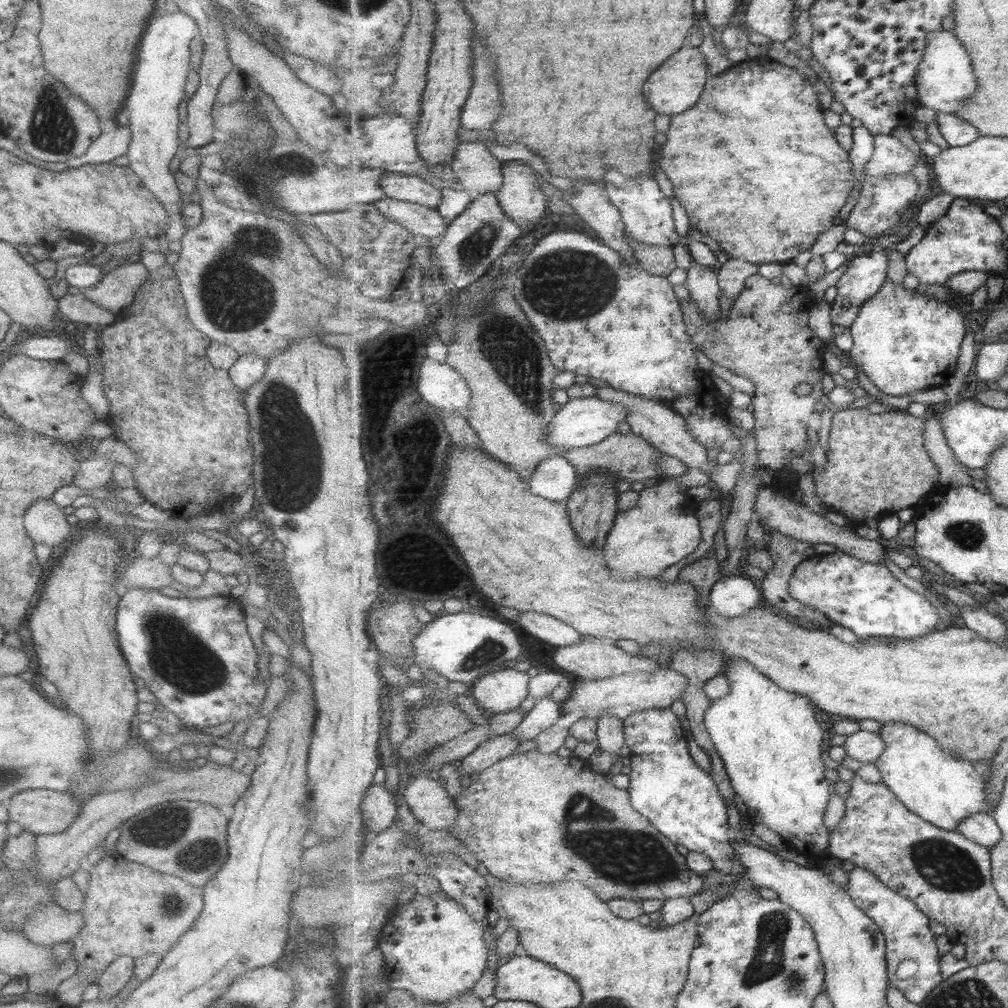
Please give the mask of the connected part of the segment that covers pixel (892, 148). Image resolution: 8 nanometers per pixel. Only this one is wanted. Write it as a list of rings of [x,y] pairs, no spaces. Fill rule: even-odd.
[[[879,135],[875,140],[875,151],[871,161],[866,165],[866,175],[868,177],[883,177],[889,174],[908,174],[916,168],[916,162],[925,160],[923,154],[915,156],[911,150],[907,150],[901,140],[893,138],[892,135]]]

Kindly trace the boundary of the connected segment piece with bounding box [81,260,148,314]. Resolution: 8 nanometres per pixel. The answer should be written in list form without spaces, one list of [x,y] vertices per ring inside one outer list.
[[[139,260],[108,270],[96,286],[81,294],[99,307],[118,314],[120,309],[129,306],[147,276],[148,272]]]

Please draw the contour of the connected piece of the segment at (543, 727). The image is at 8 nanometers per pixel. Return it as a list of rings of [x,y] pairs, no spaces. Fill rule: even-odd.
[[[547,696],[542,700],[536,701],[535,706],[526,714],[523,722],[511,730],[511,735],[515,735],[515,739],[519,741],[519,744],[522,740],[534,740],[539,736],[543,731],[546,731],[548,728],[551,728],[563,716],[564,704],[556,702],[553,696]]]

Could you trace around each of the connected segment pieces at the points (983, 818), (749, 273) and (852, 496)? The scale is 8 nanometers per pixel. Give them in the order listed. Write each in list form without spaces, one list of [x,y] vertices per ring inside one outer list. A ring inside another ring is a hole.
[[[985,811],[973,814],[973,816],[965,818],[963,822],[959,822],[957,830],[969,840],[973,840],[981,846],[986,846],[988,849],[997,846],[1003,838],[1003,831],[997,820],[995,820],[992,813]]]
[[[728,258],[718,273],[720,288],[727,298],[735,301],[745,289],[746,281],[758,273],[760,273],[758,263]]]
[[[862,407],[835,412],[827,440],[827,460],[823,466],[810,470],[821,506],[840,512],[856,524],[864,524],[869,518],[878,520],[883,515],[896,515],[903,508],[916,509],[923,496],[935,492],[941,476],[939,466],[925,447],[925,430],[925,418],[916,418],[906,410],[887,409],[883,413],[872,414]]]

